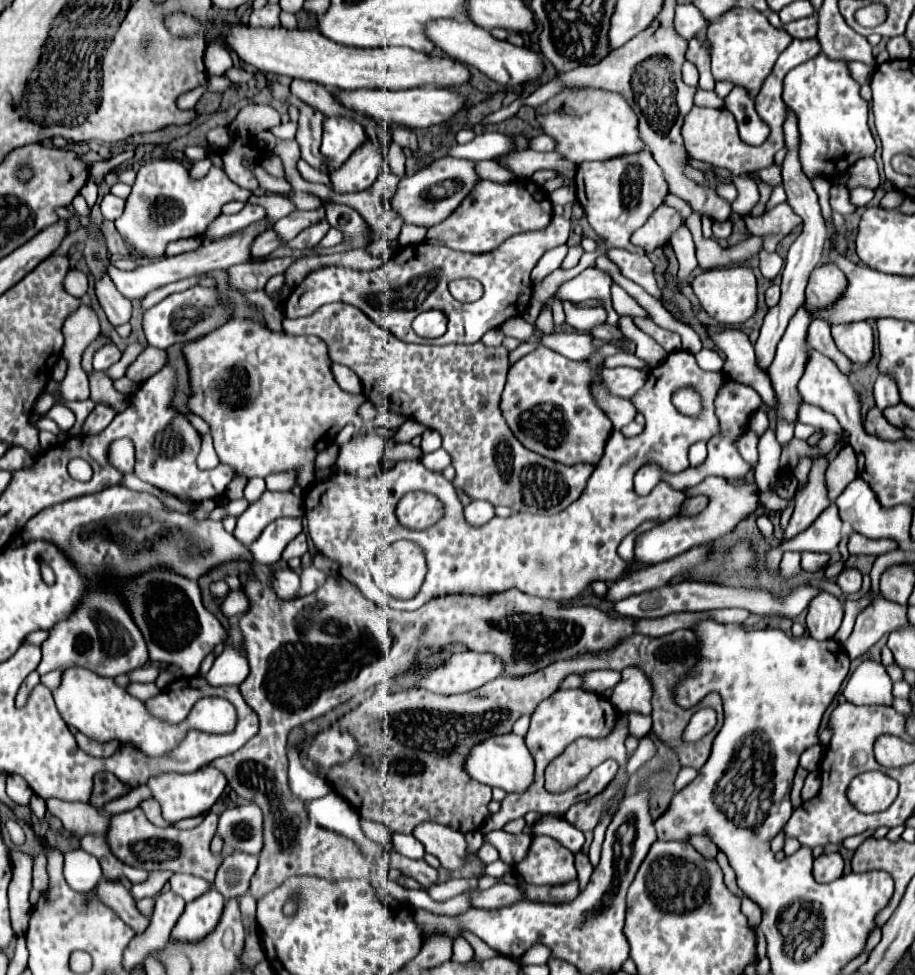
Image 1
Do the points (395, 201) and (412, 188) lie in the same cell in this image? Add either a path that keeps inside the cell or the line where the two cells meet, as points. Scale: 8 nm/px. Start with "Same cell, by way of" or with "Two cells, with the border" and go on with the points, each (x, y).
Same cell, by way of (403, 193)

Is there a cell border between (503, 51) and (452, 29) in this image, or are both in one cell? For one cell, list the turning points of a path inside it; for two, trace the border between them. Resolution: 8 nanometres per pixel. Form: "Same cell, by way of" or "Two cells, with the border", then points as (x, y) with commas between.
Same cell, by way of (477, 37)

